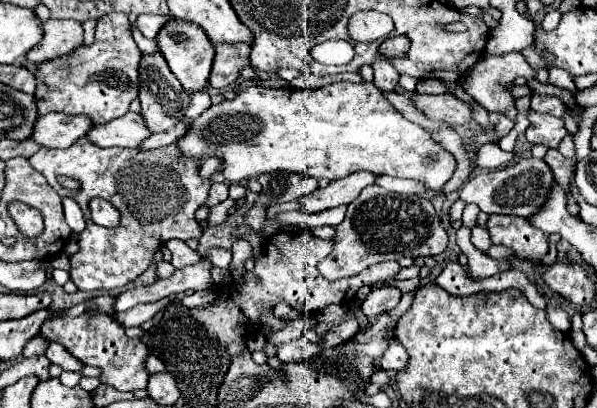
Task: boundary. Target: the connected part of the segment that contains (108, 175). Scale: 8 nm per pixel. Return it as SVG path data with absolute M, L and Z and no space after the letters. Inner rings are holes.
M83 136L65 150L39 148L29 158L29 164L47 178L61 198L73 198L87 220L87 226L77 240L79 252L71 256L71 280L79 290L125 288L149 268L155 250L167 240L189 240L201 236L195 212L207 200L211 180L201 178L199 160L185 158L175 144L157 150L101 148ZM57 176L77 178L81 182L80 190L61 188ZM91 198L111 202L121 212L121 224L115 228L97 226L89 218Z

